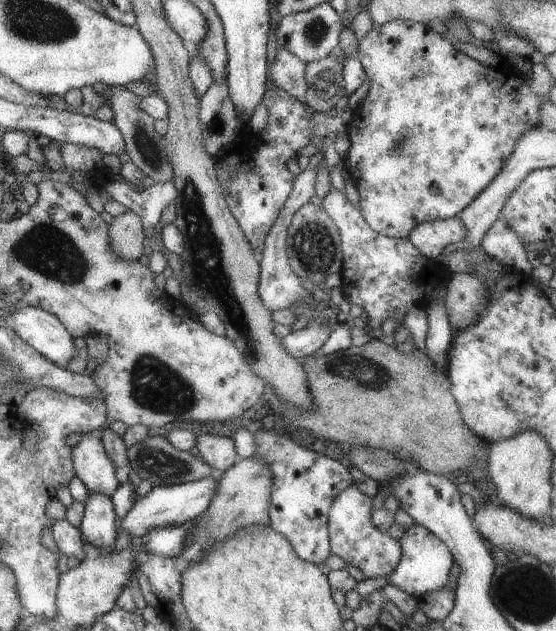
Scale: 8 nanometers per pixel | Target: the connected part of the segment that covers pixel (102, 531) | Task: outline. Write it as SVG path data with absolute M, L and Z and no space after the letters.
M87 492L83 503L83 514L79 531L88 544L94 548L114 548L116 542L116 516L108 496Z

